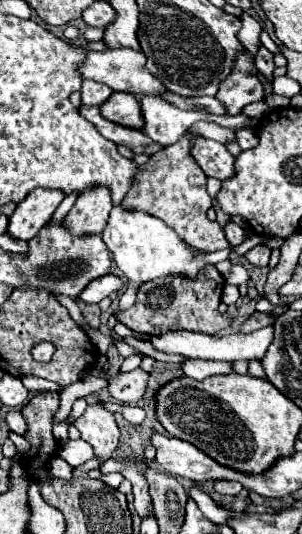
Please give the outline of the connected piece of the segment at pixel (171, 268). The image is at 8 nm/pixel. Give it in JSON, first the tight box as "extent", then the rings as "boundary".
{"extent":[103,205,227,309],"boundary":[[[115,205],[111,209],[111,217],[107,223],[107,229],[103,231],[103,241],[107,249],[113,253],[113,261],[121,269],[121,273],[127,277],[129,287],[125,293],[119,297],[119,309],[129,309],[135,301],[137,287],[159,279],[159,277],[169,277],[169,275],[183,275],[187,279],[195,279],[201,269],[207,265],[215,265],[223,259],[227,259],[227,251],[215,251],[215,253],[199,253],[195,255],[187,243],[163,221],[147,215],[147,213],[129,213],[123,211],[121,205]]]}

